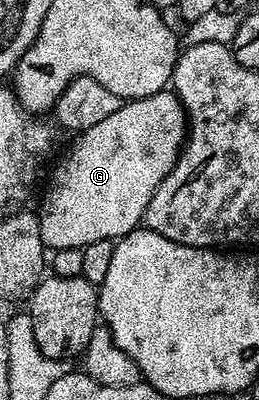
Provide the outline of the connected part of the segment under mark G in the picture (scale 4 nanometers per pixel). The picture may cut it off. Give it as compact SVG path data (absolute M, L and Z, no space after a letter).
M163 90L139 100L127 100L120 106L120 110L116 110L116 114L96 122L96 126L88 126L88 130L77 133L71 139L74 141L71 142L70 149L66 152L66 157L55 166L54 173L50 176L50 185L47 186L46 193L42 196L42 209L37 209L36 212L43 245L50 250L60 248L83 249L92 242L100 242L101 240L117 241L119 238L128 235L129 232L135 231L143 223L148 202L152 202L152 194L156 194L160 182L164 182L164 178L168 178L168 174L176 166L178 155L182 153L187 135L188 121L186 119L186 111L182 103L178 101L177 94L172 90Z

